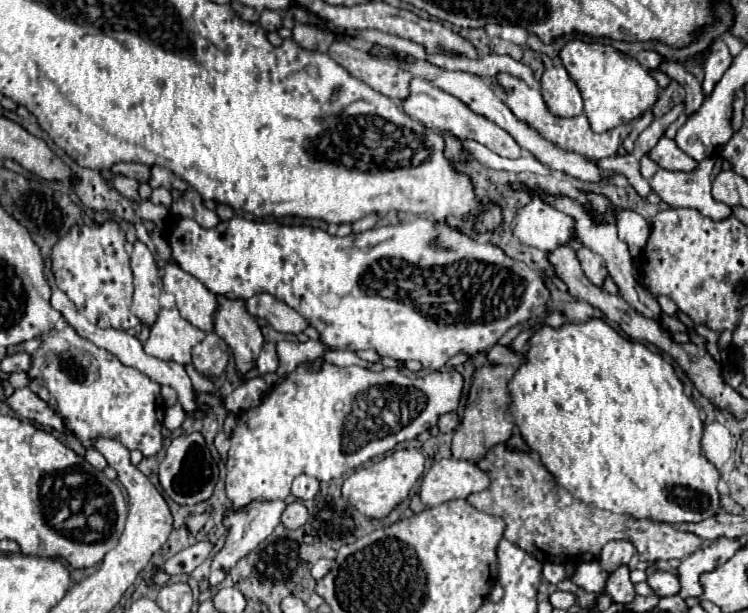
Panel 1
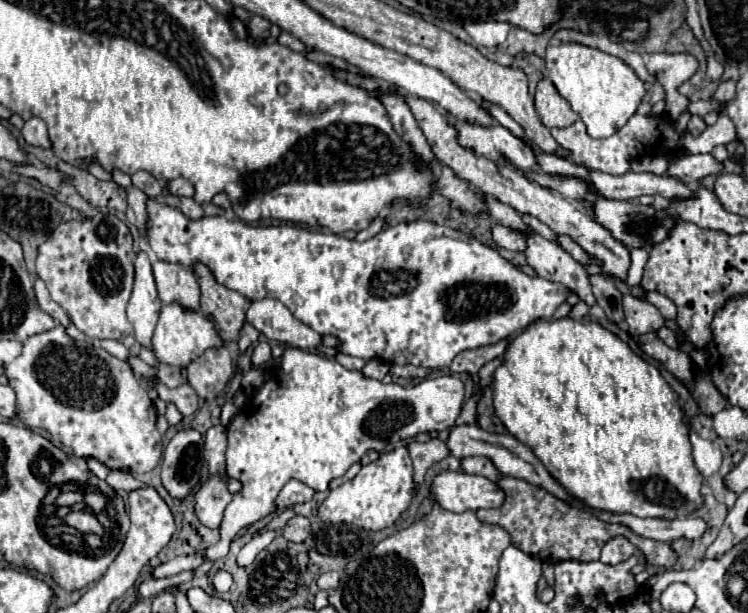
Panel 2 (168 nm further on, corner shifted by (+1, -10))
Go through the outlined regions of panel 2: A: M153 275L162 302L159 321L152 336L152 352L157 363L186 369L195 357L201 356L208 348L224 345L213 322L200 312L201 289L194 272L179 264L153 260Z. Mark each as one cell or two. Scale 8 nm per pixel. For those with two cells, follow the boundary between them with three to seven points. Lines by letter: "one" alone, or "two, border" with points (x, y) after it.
A: two, border (162, 305), (176, 303), (185, 310), (199, 311)

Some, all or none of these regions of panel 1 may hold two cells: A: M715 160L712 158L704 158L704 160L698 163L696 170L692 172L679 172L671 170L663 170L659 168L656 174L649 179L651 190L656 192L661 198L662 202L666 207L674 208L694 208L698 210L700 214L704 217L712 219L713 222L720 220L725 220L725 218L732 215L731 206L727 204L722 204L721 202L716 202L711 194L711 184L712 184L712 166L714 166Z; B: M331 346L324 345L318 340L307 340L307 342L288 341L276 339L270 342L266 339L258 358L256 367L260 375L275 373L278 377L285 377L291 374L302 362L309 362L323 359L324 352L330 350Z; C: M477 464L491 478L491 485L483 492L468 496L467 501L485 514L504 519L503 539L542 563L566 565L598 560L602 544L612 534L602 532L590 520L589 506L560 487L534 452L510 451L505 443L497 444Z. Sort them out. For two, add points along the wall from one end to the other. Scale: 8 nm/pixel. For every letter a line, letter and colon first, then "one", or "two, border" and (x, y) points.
A: one
B: two, border (274, 340), (277, 358), (275, 373)
C: one

